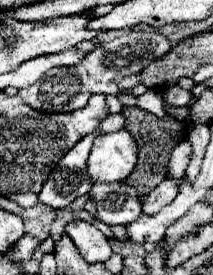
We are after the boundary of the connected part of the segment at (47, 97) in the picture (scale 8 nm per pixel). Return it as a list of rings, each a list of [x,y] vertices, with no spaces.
[[[131,30],[129,34],[123,34],[123,36],[115,38],[113,42],[97,46],[75,66],[51,68],[33,86],[19,90],[19,98],[23,100],[23,104],[27,104],[39,112],[47,112],[47,114],[73,112],[73,110],[83,108],[87,104],[89,96],[93,96],[93,94],[117,94],[121,78],[139,74],[151,62],[155,62],[163,54],[167,54],[169,48],[171,48],[171,42],[165,34],[159,34],[155,30],[149,30],[149,32]]]

